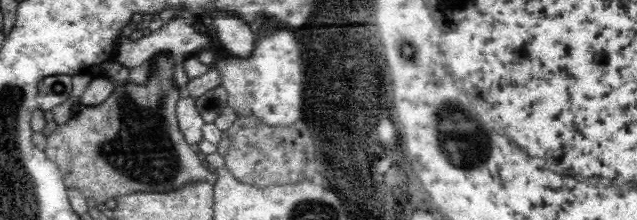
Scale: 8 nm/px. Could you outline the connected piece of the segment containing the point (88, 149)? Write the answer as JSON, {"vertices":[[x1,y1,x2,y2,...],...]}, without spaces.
{"vertices":[[166,53,157,54,154,56,152,73,144,85,134,85,129,80,118,83,100,105,82,105,78,115,71,114,65,124,47,136,45,156,57,165,66,189,76,188,84,198,104,204,110,199,116,200,132,193,170,193,196,181,214,183,217,180,215,174,205,167,204,161,192,150,178,127,176,105,181,94,171,80,172,68]]}

